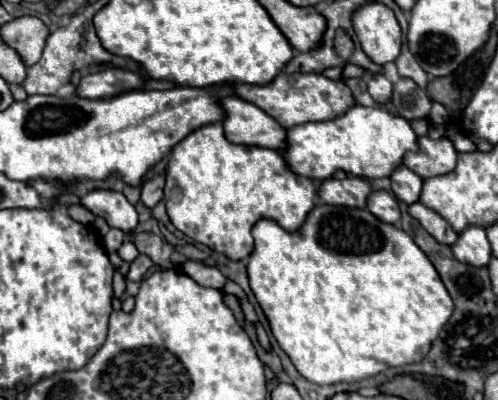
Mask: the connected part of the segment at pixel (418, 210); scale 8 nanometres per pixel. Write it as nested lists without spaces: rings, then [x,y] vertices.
[[[416,202],[408,208],[410,216],[416,218],[426,230],[428,234],[432,234],[440,244],[446,244],[446,246],[452,246],[452,242],[456,242],[456,232],[452,230],[452,226],[440,216],[436,214],[434,210],[430,210],[428,206]]]

